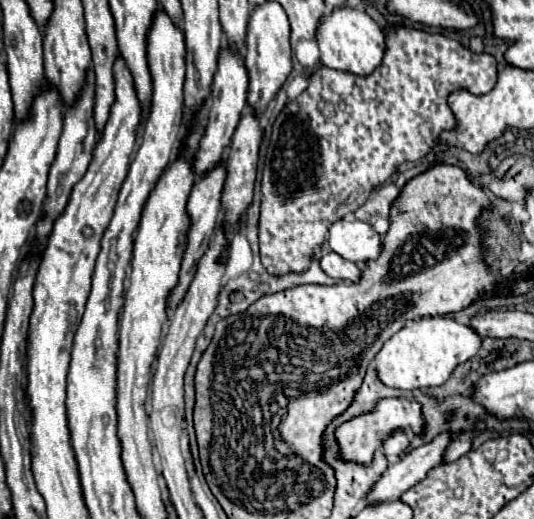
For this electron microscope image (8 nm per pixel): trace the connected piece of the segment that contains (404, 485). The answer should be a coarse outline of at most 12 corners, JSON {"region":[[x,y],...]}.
{"region":[[451,431],[389,465],[369,493],[395,501],[443,461]]}

